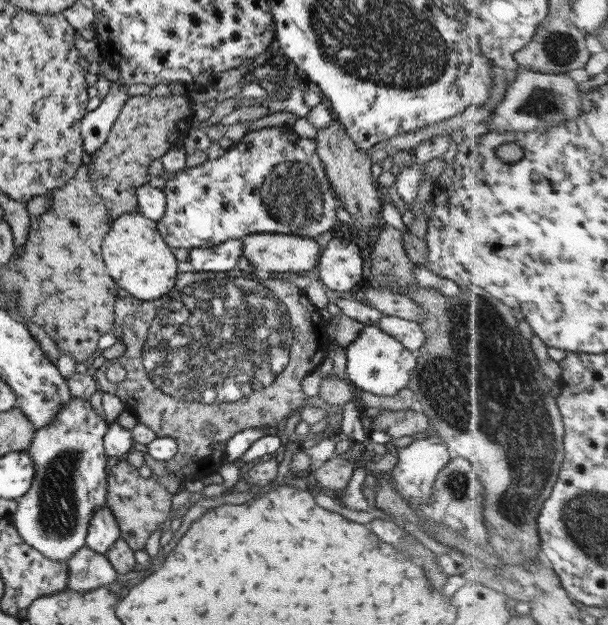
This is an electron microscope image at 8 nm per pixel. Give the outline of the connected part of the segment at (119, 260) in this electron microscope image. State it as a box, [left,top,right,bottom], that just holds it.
[101,212,178,301]

